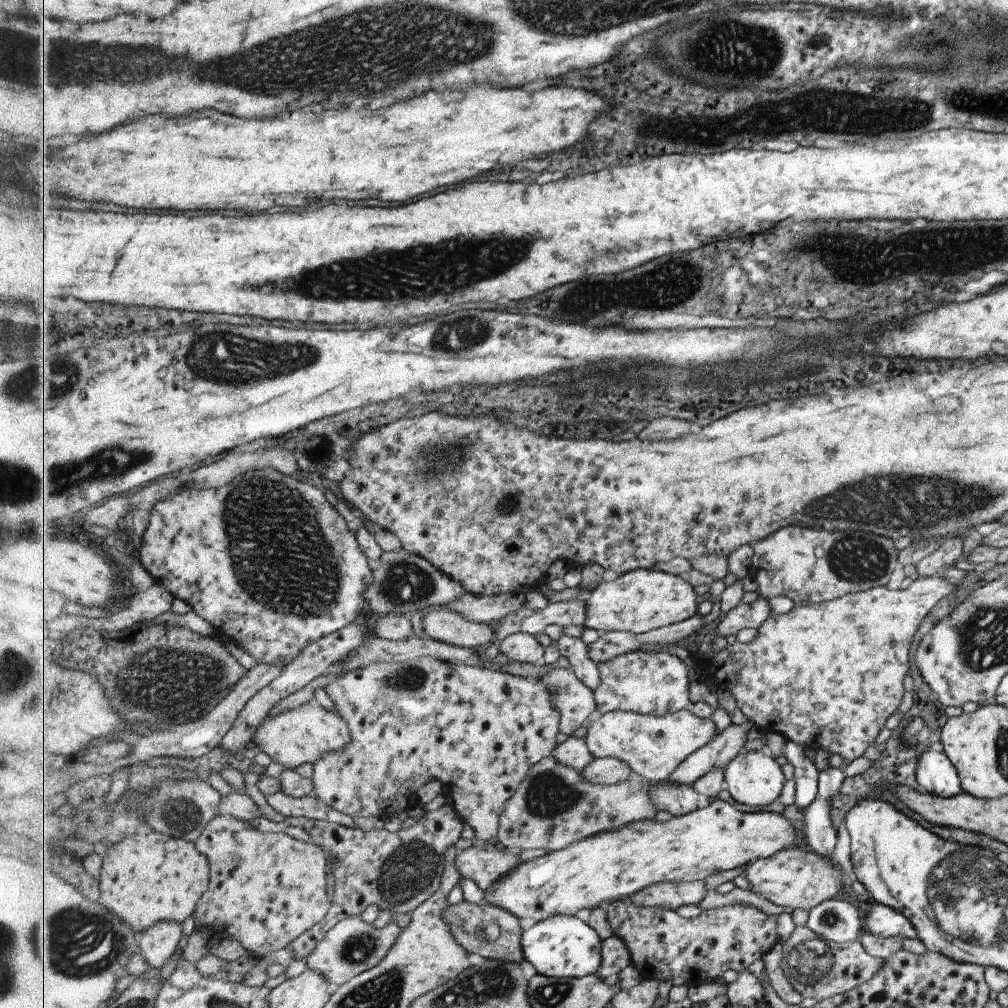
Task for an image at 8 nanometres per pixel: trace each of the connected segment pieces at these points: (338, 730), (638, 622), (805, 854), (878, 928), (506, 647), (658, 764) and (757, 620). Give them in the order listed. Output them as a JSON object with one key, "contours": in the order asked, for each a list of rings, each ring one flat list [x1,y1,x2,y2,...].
{"contours":[[[316,701,302,704,275,717,268,717,260,726,253,743,275,762,290,768,298,768,308,762,316,763,330,752,346,750,353,744,353,729,339,713,323,708]],[[638,569,618,578,611,577,584,596,588,604,586,626,604,631,649,633,694,618,700,612,700,595,683,575,661,569]],[[792,846,771,858,760,858,749,864,744,876,756,894,788,910,801,908,810,911,826,900,848,896,846,874,840,865,834,865,830,854,820,855,814,850]],[[882,904,871,908,864,929,880,937,900,935,908,939,918,938,913,925,899,911]],[[516,633,501,639,500,652,510,661,540,666,544,663,547,647,542,646,533,634]],[[691,709,668,712,666,716,624,710,604,715,597,713,587,728,585,739,597,759,614,757,624,760,633,768,635,775,653,784,671,779,690,756,719,735,716,722,699,717]],[[762,597,751,604,740,603,719,624,718,633,728,638,728,636,742,632,744,628,761,629,764,623,773,616,770,599,766,597]]]}

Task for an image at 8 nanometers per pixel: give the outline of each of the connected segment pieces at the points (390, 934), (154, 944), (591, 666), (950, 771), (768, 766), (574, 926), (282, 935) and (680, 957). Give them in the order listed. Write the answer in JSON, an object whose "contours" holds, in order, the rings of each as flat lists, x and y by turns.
{"contours":[[[361,916,342,921,330,934,318,944,318,948,308,958,308,969,329,977,329,981,344,986,351,980,372,970,394,950,398,940,402,938,405,929,400,928,395,920,390,921,383,929,375,928,372,923,366,923]],[[165,921,152,926,140,937,142,955,148,965,153,968,162,969,172,956,178,953,180,942,182,942,184,928,182,924]],[[563,635,558,646,570,660,580,680,584,680,590,688,596,690,602,684,602,671,599,664,590,658,590,646,581,637]],[[926,750,918,758,914,778,919,788,928,794,952,797,963,791,956,767,950,762,944,750]],[[768,749,747,752,744,751,736,760,725,769,726,785,733,798,744,804,752,806,770,806,781,798,787,783,782,766,778,764]],[[556,915,540,921,526,931,523,938,526,960,536,967,538,973,559,978,577,979,598,974,602,963,605,962,604,946,605,940,600,936,600,933,593,926,590,926,589,922,584,922,574,915]],[[218,815,204,831,197,848,211,861,211,888,197,907,196,929,209,929,212,935,235,939,259,959,289,948,294,940,318,926,333,907,328,882,329,855,321,844,298,840,285,832,262,832,248,821]],[[630,897,613,902,606,909,616,935,622,936,630,948,633,965,645,979,662,983,674,978,683,978,689,987,712,983,728,970,748,970,781,941,778,916,749,904,715,908,694,919,684,918,675,910,642,908]]]}

